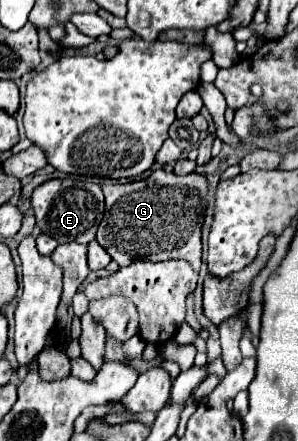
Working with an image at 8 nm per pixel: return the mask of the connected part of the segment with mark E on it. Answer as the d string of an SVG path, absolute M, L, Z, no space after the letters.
M65 177L65 179L49 179L35 187L31 195L31 205L35 211L37 227L41 233L47 233L49 237L55 237L57 243L91 243L95 239L99 221L103 219L105 211L105 197L101 191L101 185L91 179L77 179L77 177Z

